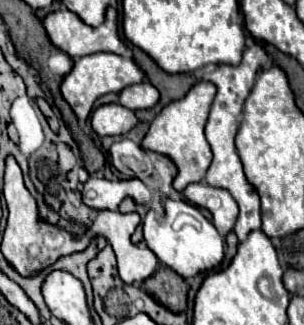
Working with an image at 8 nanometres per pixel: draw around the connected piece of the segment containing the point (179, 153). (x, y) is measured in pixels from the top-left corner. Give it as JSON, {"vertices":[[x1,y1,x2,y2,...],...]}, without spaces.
{"vertices":[[197,82,187,92,185,98,171,102,169,106,165,106,155,116,147,136,141,142,141,146,145,150,165,154,167,158,173,160,173,164,177,166,177,176,175,176,175,182,173,182,177,192,183,192,189,184,201,182,205,178,205,172,207,172,211,160,213,160,213,154,211,154,211,148,209,148,207,140,205,140,203,128,205,128,205,122,207,122,209,106,211,106,211,102,215,98,215,90,217,88,211,82]]}

